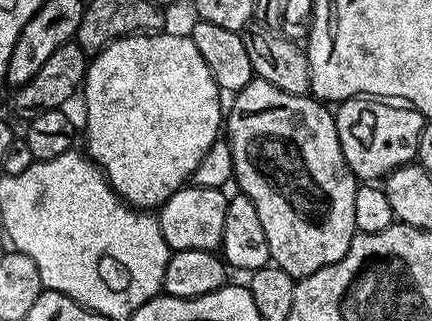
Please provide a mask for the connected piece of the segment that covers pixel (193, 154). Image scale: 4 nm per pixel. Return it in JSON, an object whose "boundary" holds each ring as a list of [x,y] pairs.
{"boundary":[[[145,33],[115,39],[91,56],[84,75],[82,99],[88,116],[82,119],[86,154],[105,175],[116,194],[137,209],[159,209],[175,191],[191,180],[198,161],[222,131],[220,86],[214,81],[198,45],[187,34]]]}

